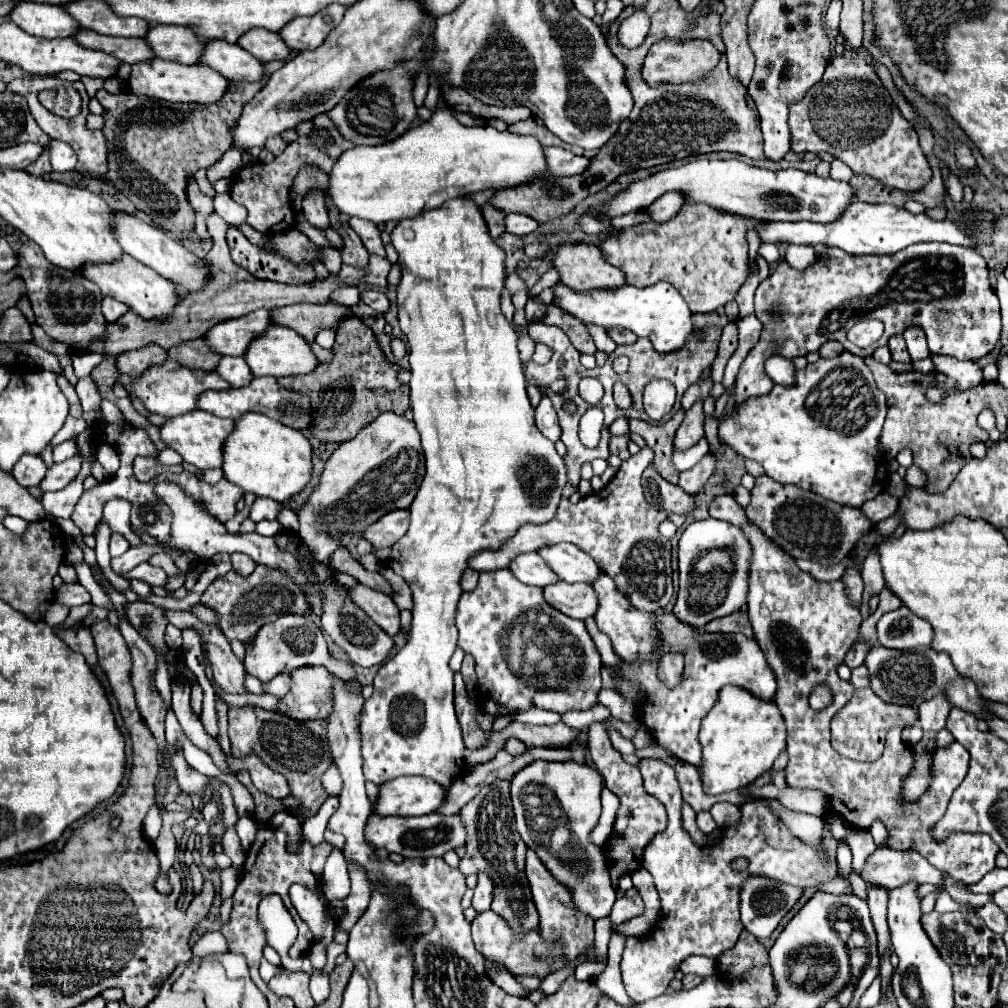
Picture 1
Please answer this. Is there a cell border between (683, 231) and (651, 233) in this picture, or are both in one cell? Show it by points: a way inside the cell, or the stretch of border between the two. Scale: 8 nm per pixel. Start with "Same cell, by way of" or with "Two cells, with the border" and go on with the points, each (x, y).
Same cell, by way of (651, 239)

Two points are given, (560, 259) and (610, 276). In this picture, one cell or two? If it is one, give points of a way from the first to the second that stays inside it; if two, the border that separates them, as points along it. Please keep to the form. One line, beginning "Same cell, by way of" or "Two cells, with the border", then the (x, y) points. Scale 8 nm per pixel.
Same cell, by way of (586, 268)

